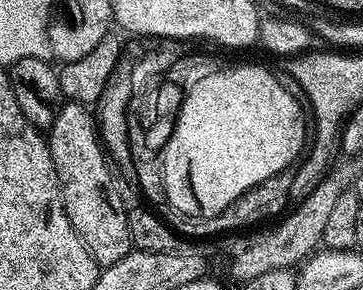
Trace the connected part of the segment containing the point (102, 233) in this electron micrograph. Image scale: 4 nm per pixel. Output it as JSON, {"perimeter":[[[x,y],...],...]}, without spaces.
{"perimeter":[[[61,103],[60,110],[56,113],[51,128],[47,129],[46,139],[50,154],[54,158],[56,173],[60,179],[60,193],[64,199],[64,209],[74,226],[74,230],[87,246],[88,253],[96,259],[97,265],[100,266],[107,266],[126,258],[126,254],[134,251],[130,226],[128,225],[129,209],[126,205],[124,206],[124,200],[120,197],[115,182],[112,181],[113,169],[110,167],[109,161],[106,159],[106,153],[100,143],[98,125],[93,113],[82,104]]]}

